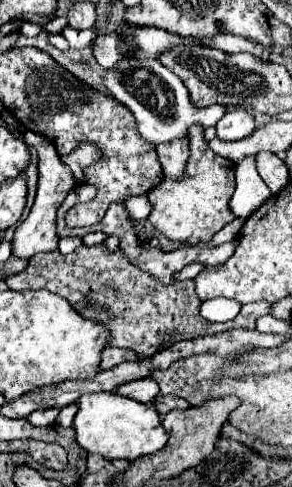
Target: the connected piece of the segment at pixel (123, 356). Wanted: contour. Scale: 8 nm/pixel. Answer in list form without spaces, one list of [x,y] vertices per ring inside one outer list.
[[[106,347],[104,355],[102,355],[102,365],[100,369],[112,369],[124,361],[142,361],[140,355],[136,355],[134,351],[128,349],[118,349],[118,347]]]

